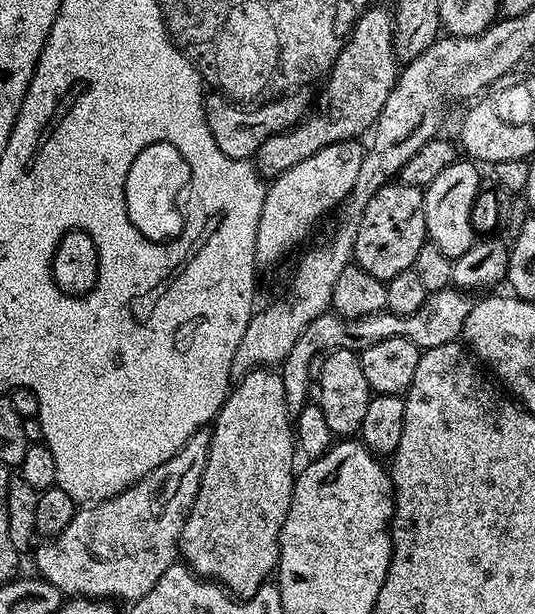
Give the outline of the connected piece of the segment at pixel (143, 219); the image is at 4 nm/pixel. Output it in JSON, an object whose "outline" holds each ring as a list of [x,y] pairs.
{"outline":[[[159,142],[147,146],[137,154],[126,175],[126,213],[133,226],[151,241],[163,243],[173,240],[173,232],[179,228],[179,216],[175,212],[175,194],[187,178],[184,156],[172,143]]]}

